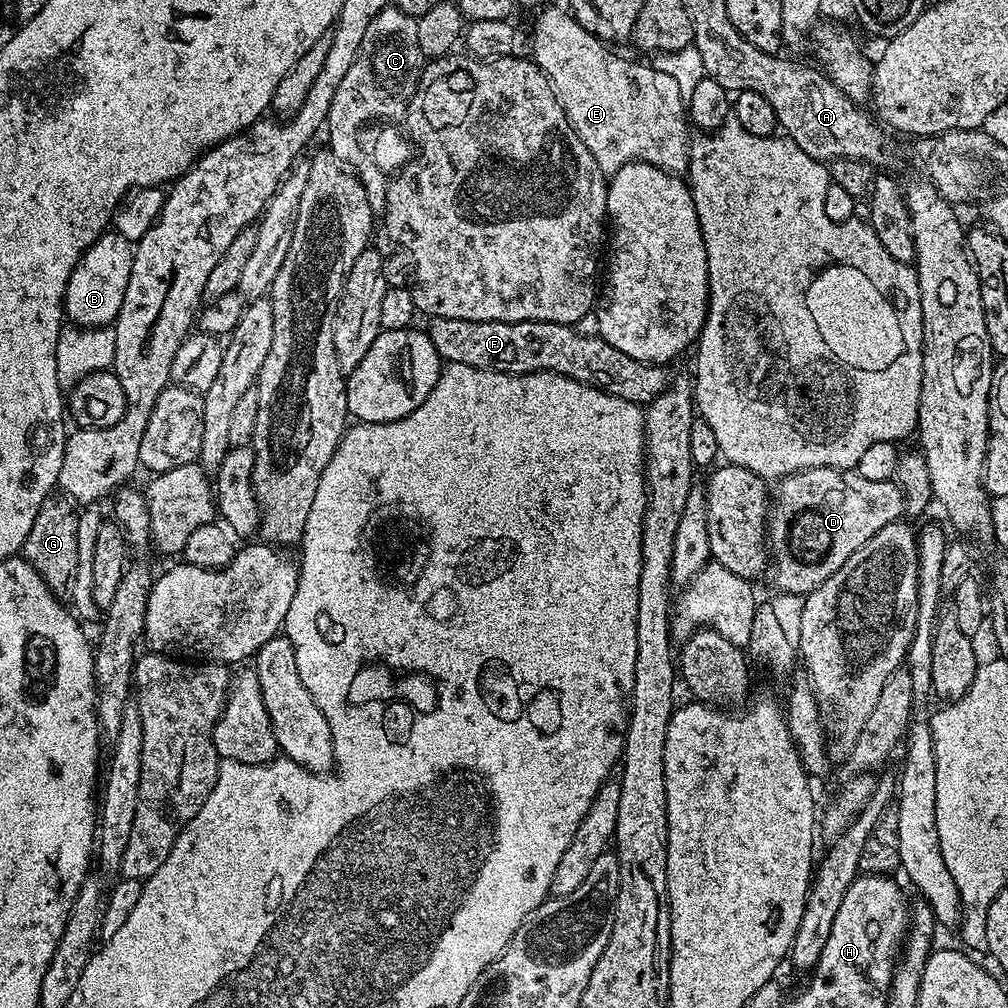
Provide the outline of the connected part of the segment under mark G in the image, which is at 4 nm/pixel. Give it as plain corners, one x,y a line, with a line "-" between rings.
49,498
38,510
30,534
22,549
23,559
27,560
34,570
46,582
46,586
62,602
71,601
74,594
74,582
78,582
78,522
80,521
73,501
67,498

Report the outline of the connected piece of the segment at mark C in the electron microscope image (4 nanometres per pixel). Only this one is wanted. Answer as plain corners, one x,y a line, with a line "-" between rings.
395,6
384,8
370,22
362,46
358,46
358,58
346,70
346,78
342,78
334,102
330,102
327,147
341,165
351,169
362,181
373,210
383,209
386,178
406,163
399,146
384,140
384,135
396,123
399,125
408,111
425,63
426,57
418,50
416,17

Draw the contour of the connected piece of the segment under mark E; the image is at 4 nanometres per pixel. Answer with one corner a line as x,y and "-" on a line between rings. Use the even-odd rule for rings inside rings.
548,6
537,15
541,16
532,28
530,56
542,70
542,74
546,74
570,126
576,131
578,138
582,138
586,150
594,154
594,162
598,162
605,174
617,172
631,160
641,160
667,172
687,173
690,121
686,102
678,91
678,82
674,82
671,71
659,72
648,64
635,64
634,61
611,52
608,49
611,47
585,30
571,11
561,8

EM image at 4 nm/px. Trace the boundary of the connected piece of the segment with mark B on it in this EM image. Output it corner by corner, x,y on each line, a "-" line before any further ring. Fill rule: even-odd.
119,234
100,236
85,250
70,274
64,295
64,311
73,325
99,328
115,321
122,306
122,294
126,294
126,282
130,282
133,251
133,241
123,240

